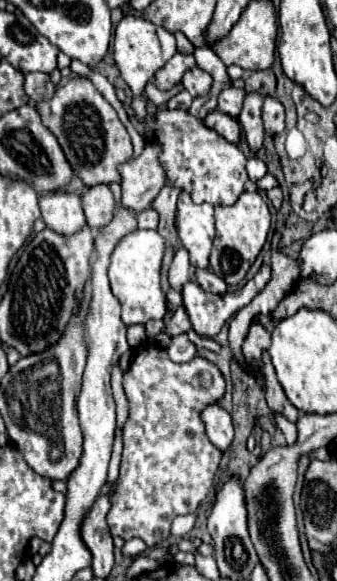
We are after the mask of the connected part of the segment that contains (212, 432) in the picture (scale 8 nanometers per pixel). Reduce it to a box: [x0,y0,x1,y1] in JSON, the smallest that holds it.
[203,405,233,451]

